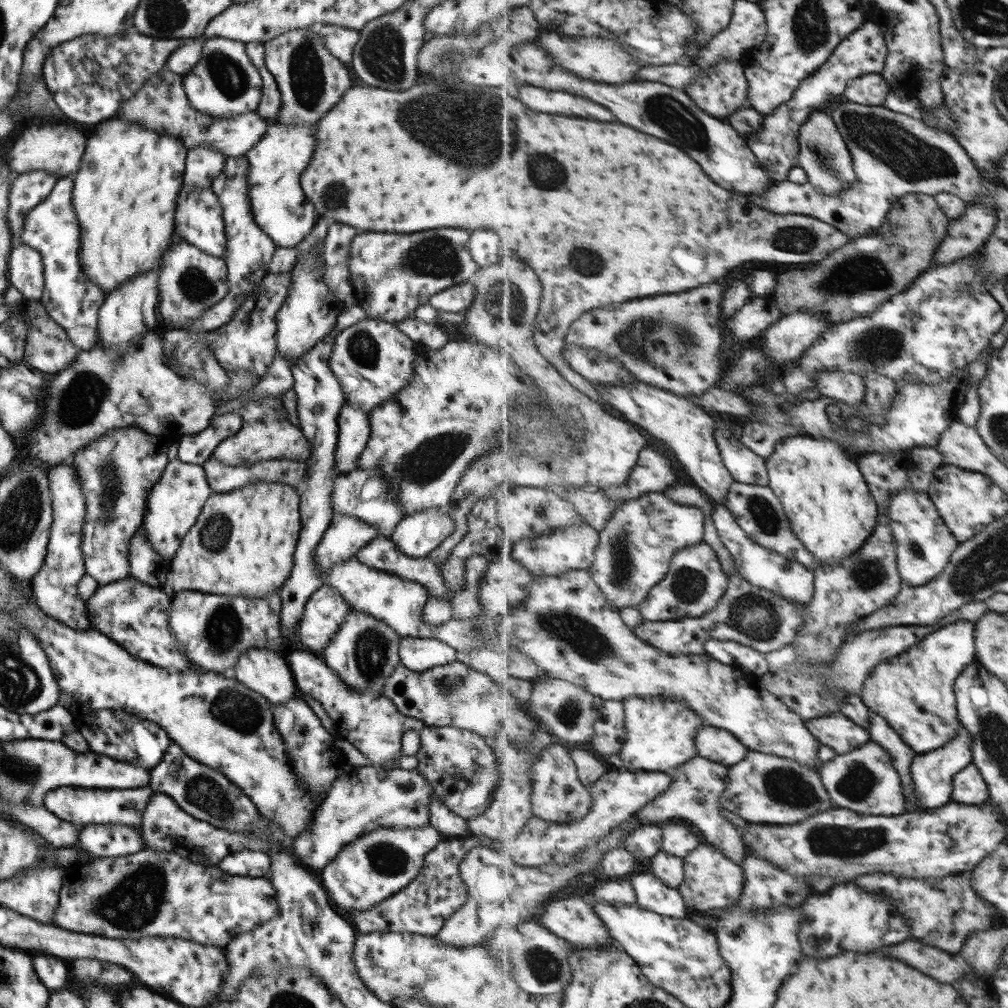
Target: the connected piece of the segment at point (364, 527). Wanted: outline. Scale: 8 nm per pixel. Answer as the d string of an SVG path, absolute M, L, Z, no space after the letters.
M333 512L329 526L315 549L314 563L320 570L320 577L326 578L334 564L349 561L372 538L381 536L374 526L361 522L352 516Z

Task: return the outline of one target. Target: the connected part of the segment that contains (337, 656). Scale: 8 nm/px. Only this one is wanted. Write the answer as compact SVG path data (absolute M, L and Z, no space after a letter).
M350 609L333 638L318 655L349 689L359 694L379 695L386 678L400 664L399 639L400 636L385 622Z

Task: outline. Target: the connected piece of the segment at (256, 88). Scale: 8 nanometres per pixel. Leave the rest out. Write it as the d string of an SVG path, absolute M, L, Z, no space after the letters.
M221 37L207 38L192 70L182 76L182 87L189 106L210 117L237 116L256 110L262 81L246 55L244 43Z

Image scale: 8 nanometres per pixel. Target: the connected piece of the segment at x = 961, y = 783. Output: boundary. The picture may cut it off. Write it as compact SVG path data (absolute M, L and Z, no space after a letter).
M974 762L956 774L953 784L953 801L975 805L990 800L988 782Z

